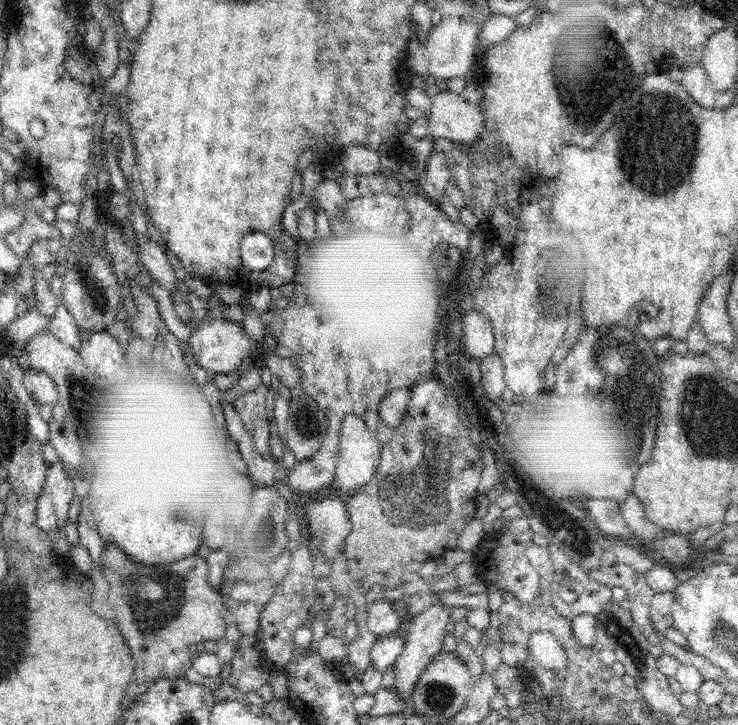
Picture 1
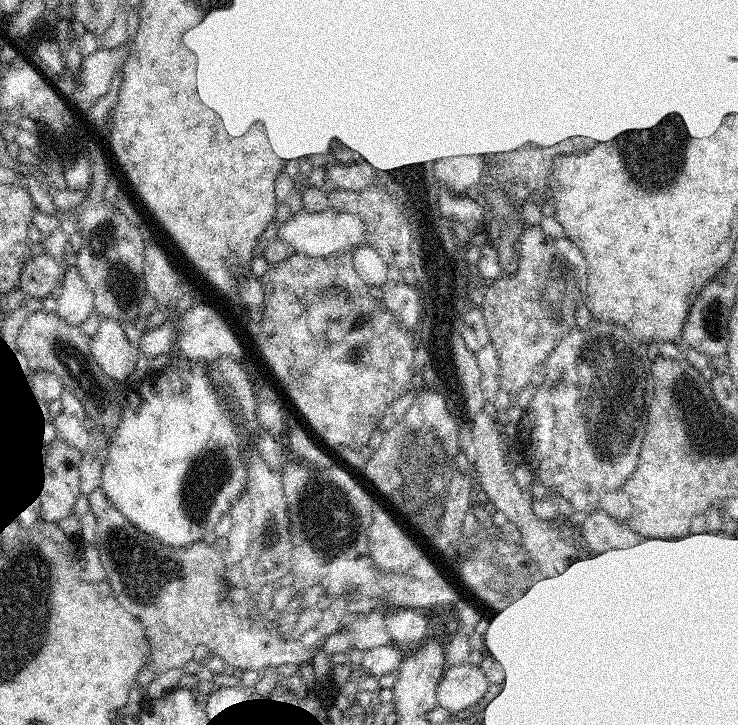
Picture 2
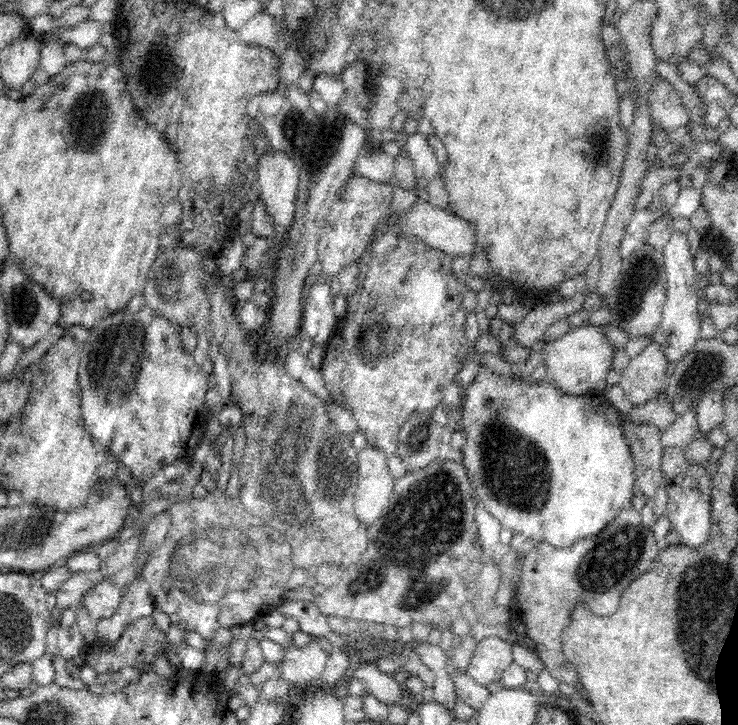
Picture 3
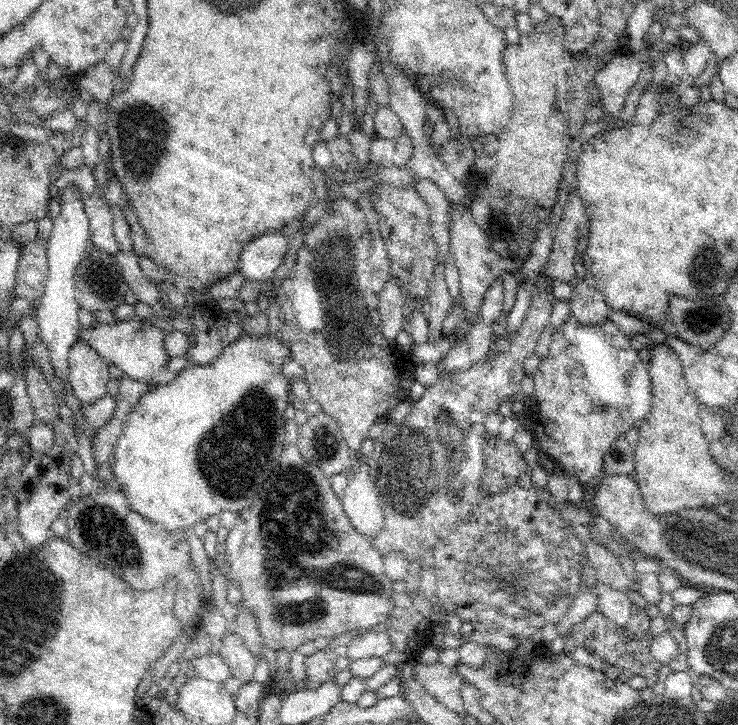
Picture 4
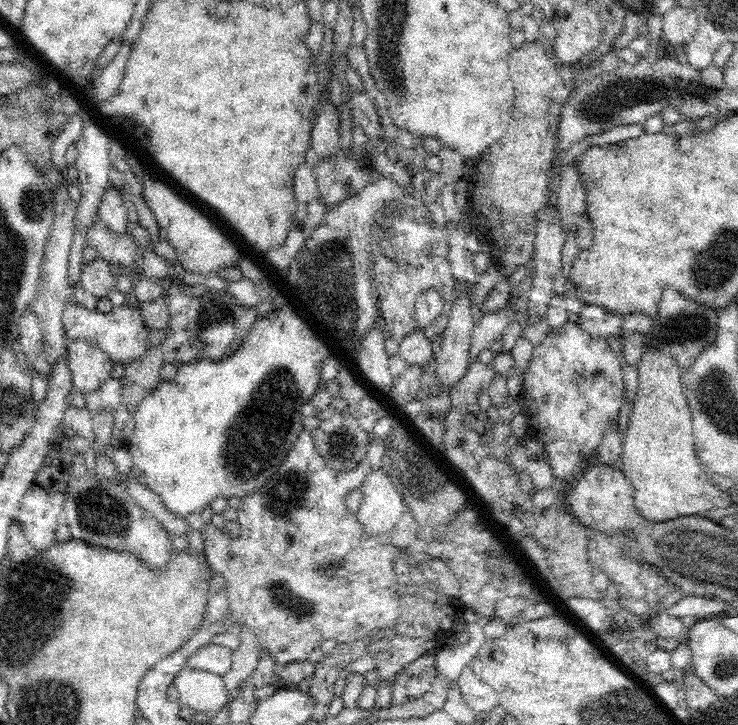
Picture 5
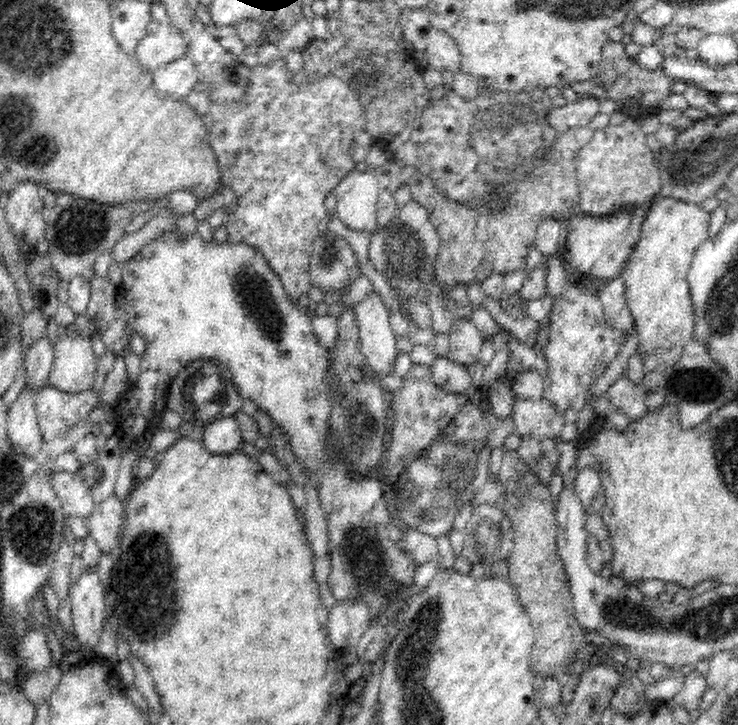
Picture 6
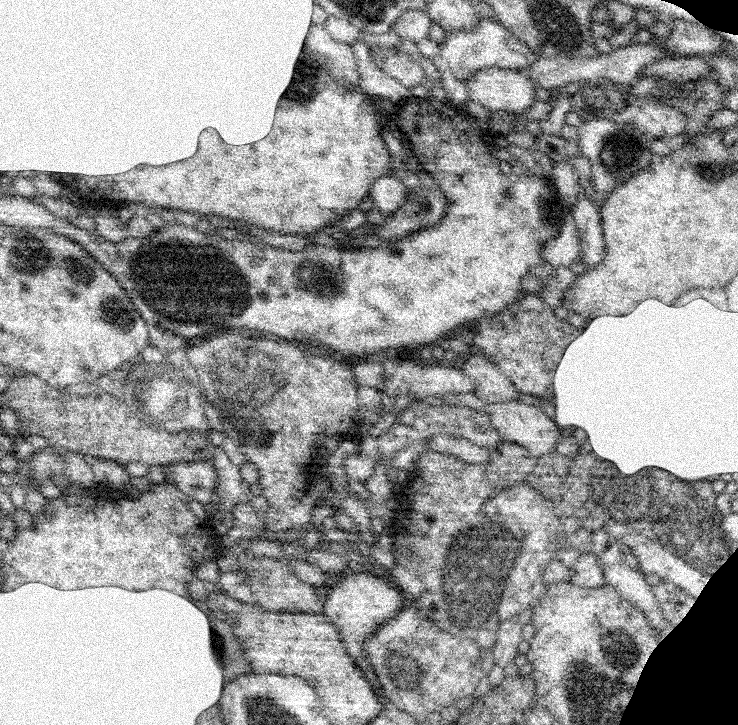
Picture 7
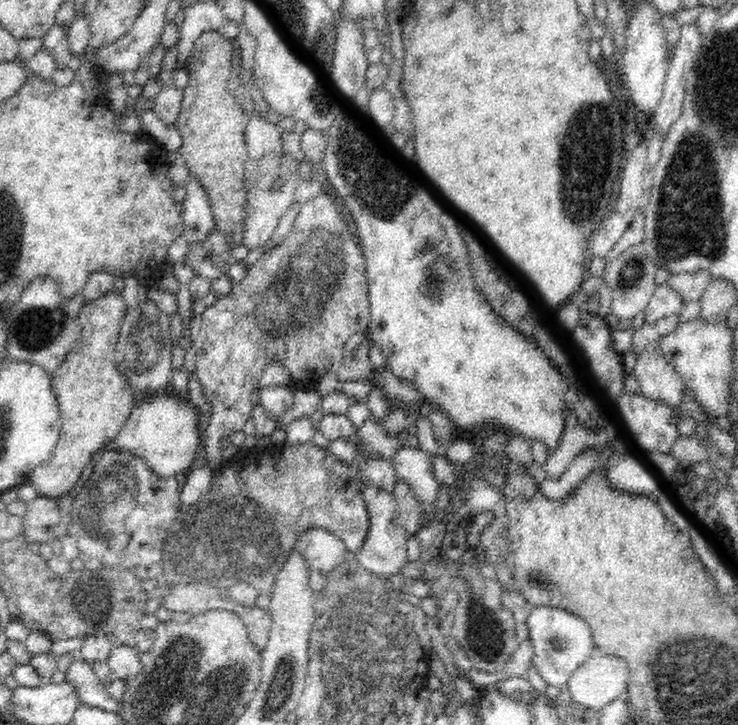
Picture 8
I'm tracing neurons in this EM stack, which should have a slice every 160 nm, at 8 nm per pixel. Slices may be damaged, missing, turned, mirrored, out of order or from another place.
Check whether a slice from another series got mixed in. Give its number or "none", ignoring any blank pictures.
none

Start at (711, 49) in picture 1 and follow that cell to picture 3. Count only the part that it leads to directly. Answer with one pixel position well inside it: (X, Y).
(16, 62)

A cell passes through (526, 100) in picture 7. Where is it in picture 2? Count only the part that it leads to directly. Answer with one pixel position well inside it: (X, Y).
(112, 350)

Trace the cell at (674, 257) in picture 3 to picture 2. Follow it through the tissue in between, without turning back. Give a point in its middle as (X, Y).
(76, 304)

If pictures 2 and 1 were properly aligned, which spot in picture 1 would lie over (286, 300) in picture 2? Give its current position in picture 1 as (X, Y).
(305, 283)

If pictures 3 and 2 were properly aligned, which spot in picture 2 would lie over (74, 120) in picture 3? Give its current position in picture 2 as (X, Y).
(666, 134)

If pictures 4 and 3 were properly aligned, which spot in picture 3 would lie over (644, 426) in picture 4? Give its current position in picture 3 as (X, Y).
(91, 417)

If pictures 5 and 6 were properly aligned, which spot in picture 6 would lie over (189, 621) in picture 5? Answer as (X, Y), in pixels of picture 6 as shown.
(170, 108)

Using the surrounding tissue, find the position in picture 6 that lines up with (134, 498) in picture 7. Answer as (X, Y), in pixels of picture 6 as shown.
(593, 512)

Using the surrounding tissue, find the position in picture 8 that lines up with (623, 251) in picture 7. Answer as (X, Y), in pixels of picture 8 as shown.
(586, 540)

